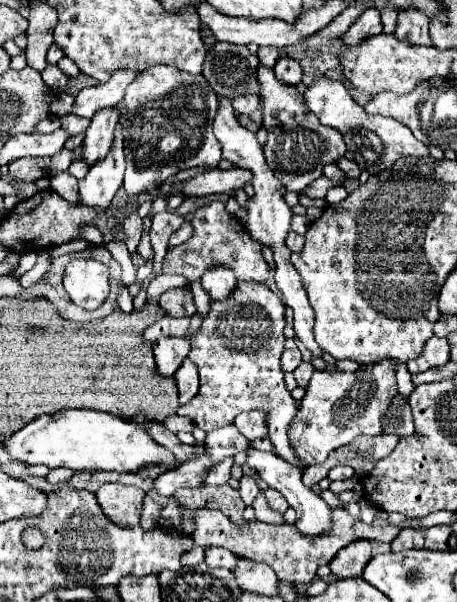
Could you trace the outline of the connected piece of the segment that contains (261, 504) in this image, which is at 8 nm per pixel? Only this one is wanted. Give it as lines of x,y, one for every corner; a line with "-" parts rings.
259,494
253,502
253,508
255,508
255,518
261,520
261,522
267,522
267,524
285,524
283,520
283,512
275,512
269,508
267,504
267,498
263,494

